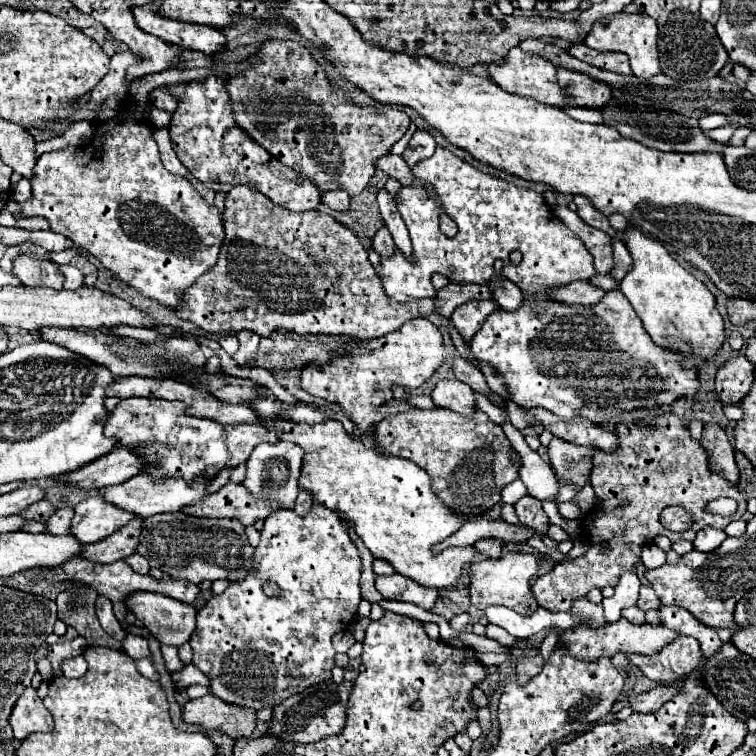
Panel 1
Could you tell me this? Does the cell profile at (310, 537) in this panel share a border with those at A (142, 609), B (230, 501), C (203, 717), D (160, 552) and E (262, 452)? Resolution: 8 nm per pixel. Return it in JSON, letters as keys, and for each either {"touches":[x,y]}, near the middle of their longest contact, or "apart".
{"A":{"touches":[194,627]},"B":{"touches":[269,514]},"C":{"touches":[231,704]},"D":{"touches":[250,572]},"E":{"touches":[286,508]}}

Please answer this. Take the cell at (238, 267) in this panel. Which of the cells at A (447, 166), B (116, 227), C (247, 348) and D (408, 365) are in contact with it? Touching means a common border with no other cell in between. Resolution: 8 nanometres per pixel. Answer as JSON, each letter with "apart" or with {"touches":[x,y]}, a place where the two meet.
{"A":{"touches":[397,300]},"B":{"touches":[207,269]},"C":{"touches":[251,332]},"D":{"touches":[395,329]}}

